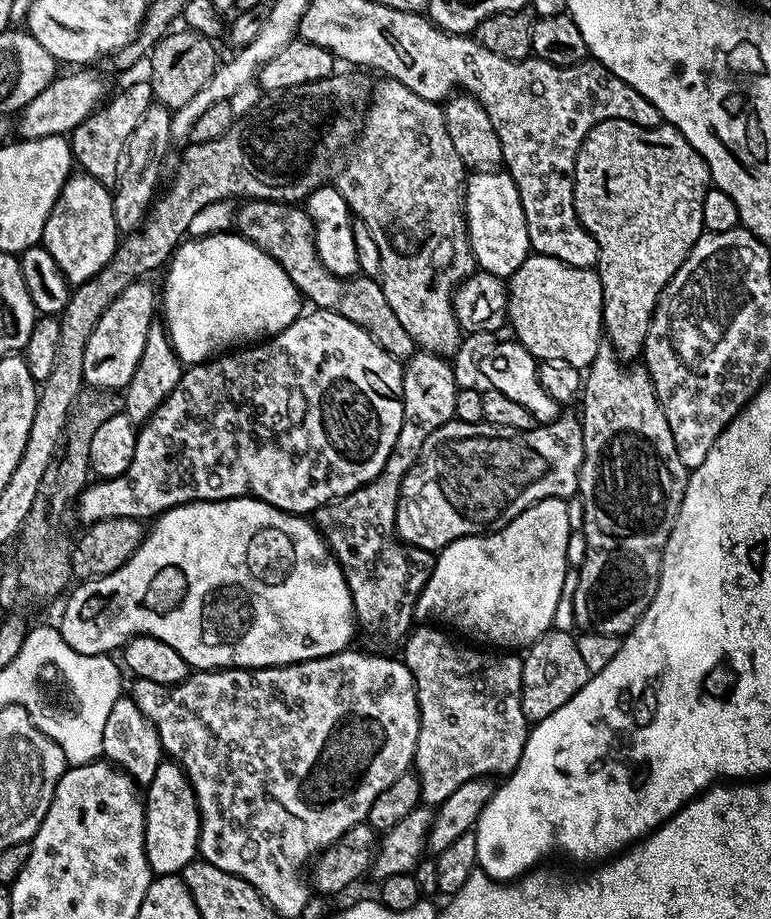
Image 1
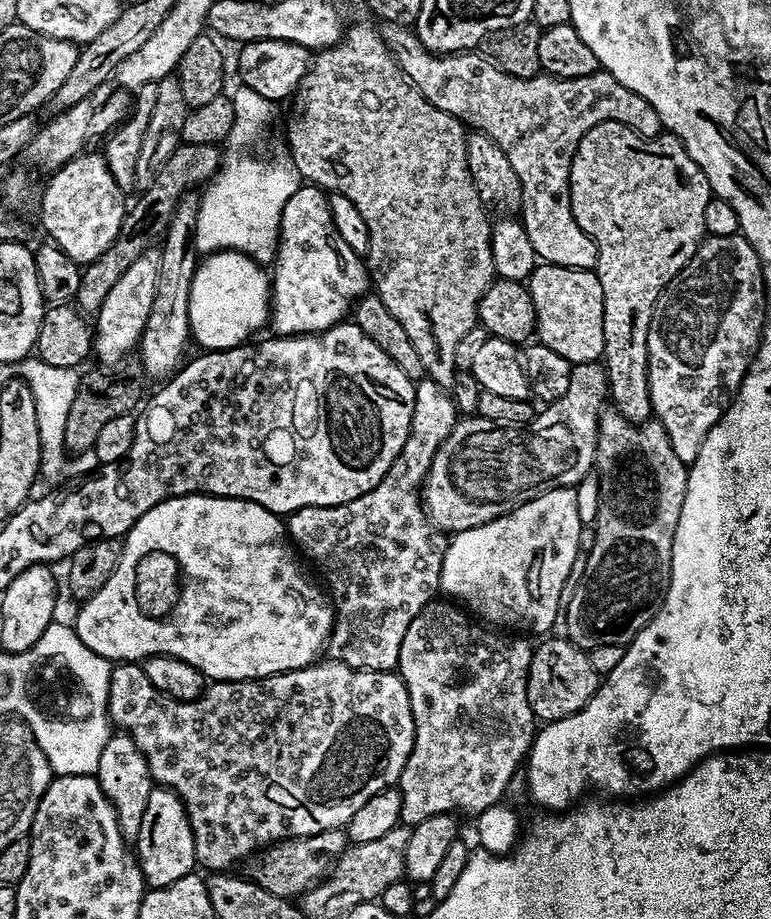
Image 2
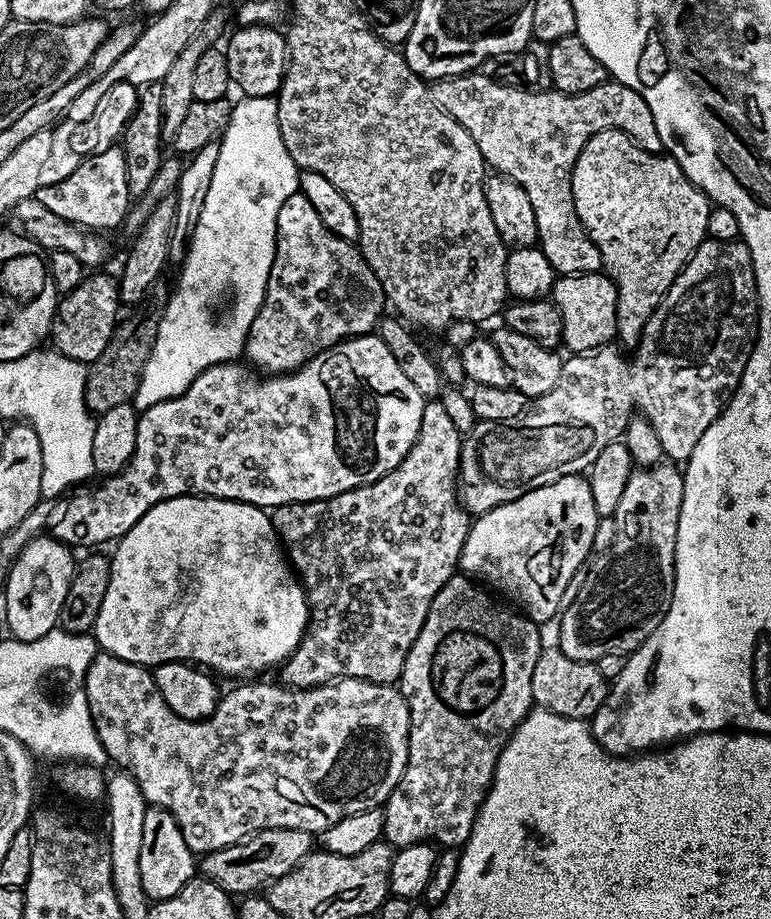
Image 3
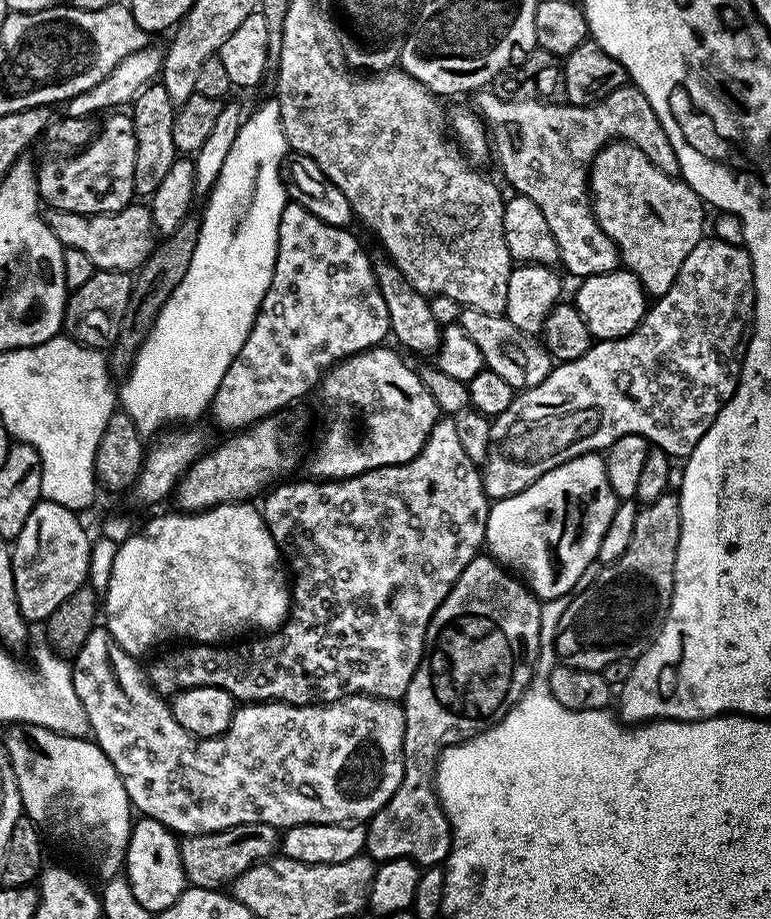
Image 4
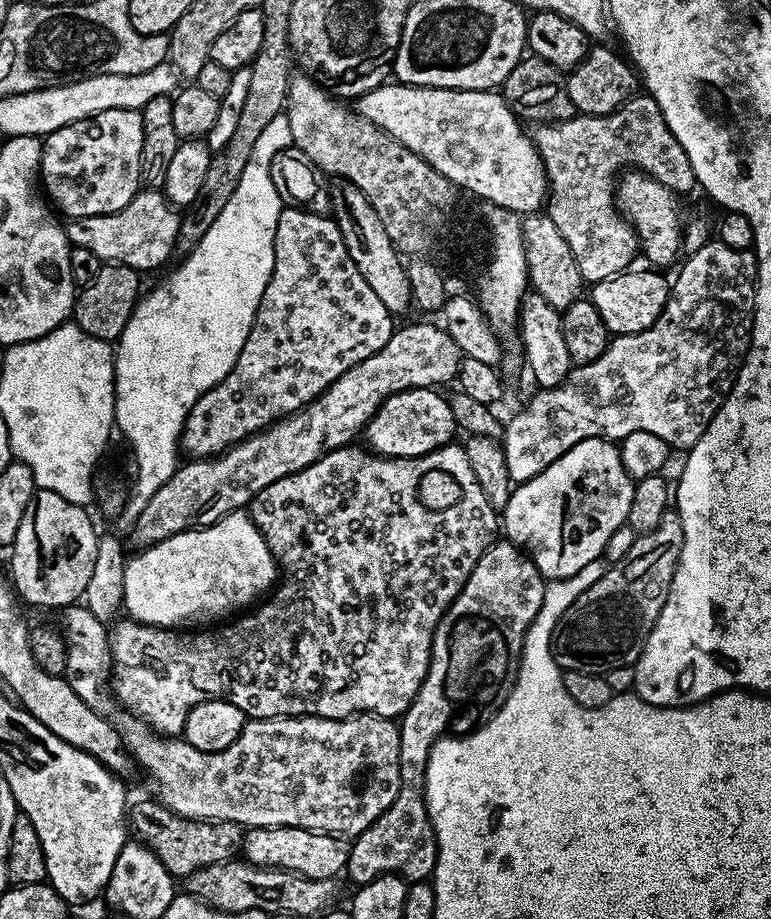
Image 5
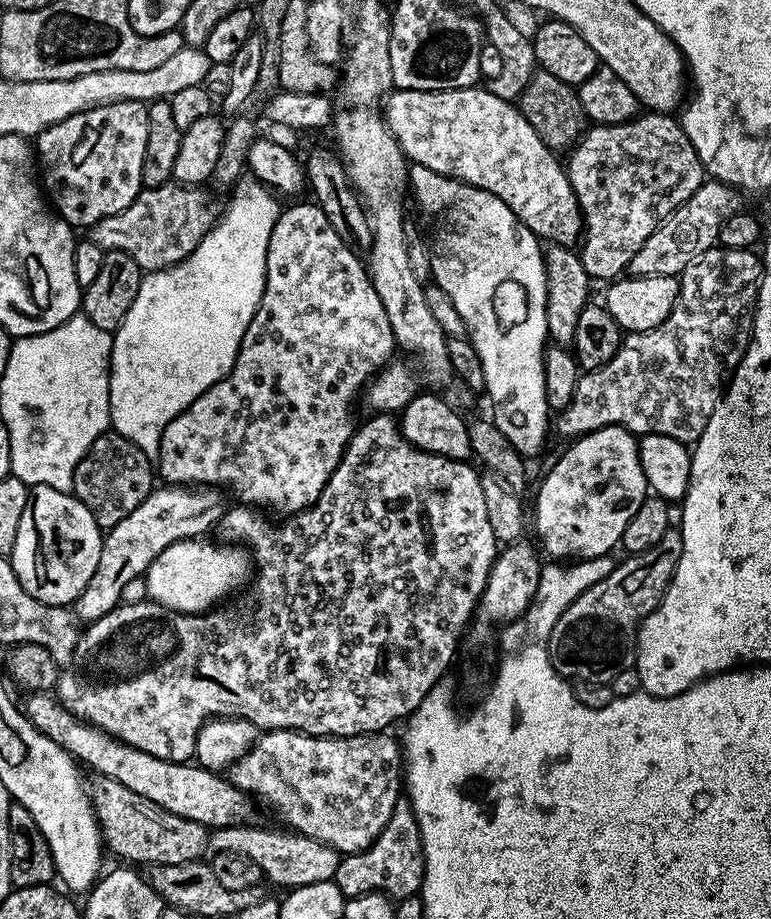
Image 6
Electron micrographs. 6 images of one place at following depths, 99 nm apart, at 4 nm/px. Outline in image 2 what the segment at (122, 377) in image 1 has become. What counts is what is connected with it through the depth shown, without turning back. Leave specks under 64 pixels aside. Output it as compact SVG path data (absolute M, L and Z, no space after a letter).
M153 246L138 256L138 259L130 265L130 270L114 282L110 294L106 294L106 302L102 302L100 311L94 316L94 356L104 364L116 366L121 363L123 354L127 348L135 349L140 343L140 335L144 332L146 318L150 318L150 306L154 306L154 286L158 286L158 266L160 265L159 247Z

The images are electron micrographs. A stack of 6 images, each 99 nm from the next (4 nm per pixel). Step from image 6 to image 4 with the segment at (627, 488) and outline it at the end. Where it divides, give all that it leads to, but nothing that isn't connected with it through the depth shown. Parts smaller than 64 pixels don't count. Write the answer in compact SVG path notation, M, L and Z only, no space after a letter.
M587 452L542 474L542 478L526 486L526 490L495 501L488 510L484 543L493 560L499 560L509 570L524 572L520 573L522 579L537 600L543 602L568 596L581 583L579 580L589 575L588 567L595 562L616 516L616 504L618 498L610 486L604 456Z

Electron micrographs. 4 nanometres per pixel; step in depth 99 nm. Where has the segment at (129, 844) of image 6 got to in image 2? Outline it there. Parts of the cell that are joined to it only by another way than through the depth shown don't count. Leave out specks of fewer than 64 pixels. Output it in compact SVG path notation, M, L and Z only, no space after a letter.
M344 828L322 830L309 836L289 836L286 840L278 840L259 852L252 853L243 861L242 872L247 879L262 886L262 890L270 890L270 894L278 894L278 898L283 900L292 900L303 896L319 884L332 871L332 867L346 851L349 843Z

